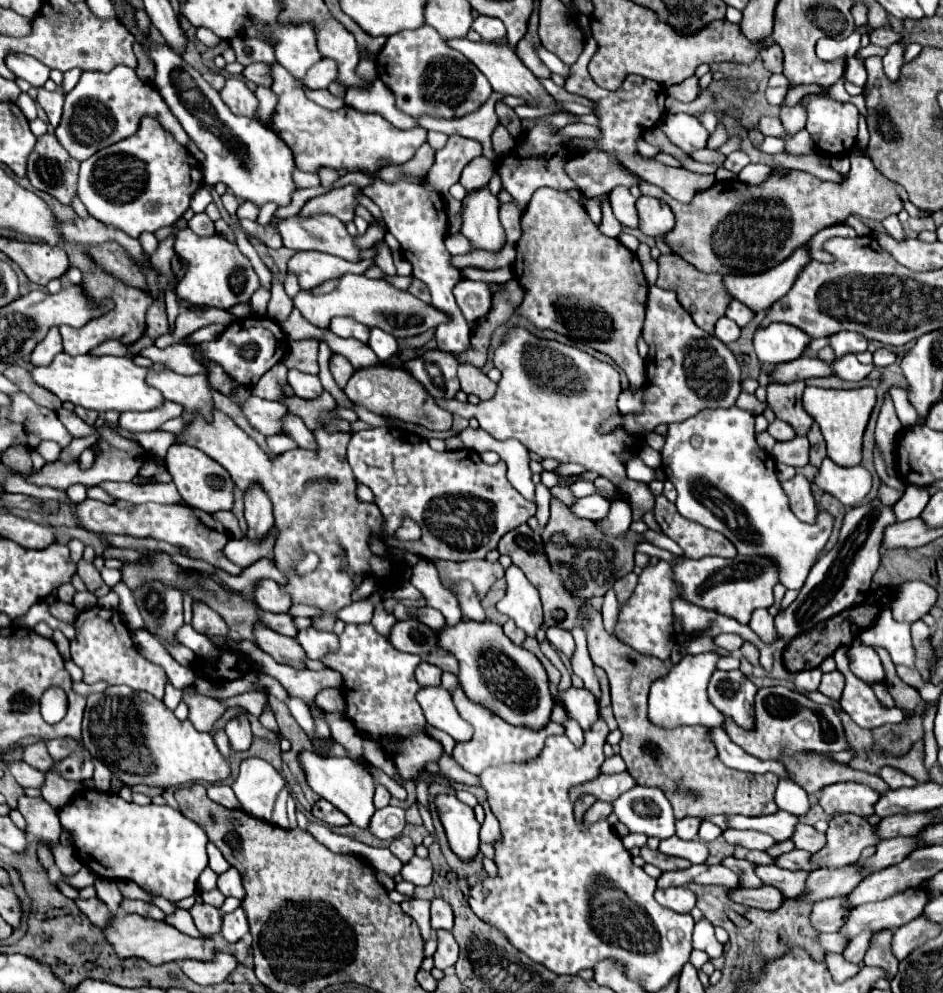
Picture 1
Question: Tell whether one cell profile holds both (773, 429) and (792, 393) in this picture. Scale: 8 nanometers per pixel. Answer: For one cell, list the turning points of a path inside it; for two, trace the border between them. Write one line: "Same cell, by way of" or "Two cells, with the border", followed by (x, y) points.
Two cells, with the border (776, 419), (785, 421), (790, 425), (797, 436)

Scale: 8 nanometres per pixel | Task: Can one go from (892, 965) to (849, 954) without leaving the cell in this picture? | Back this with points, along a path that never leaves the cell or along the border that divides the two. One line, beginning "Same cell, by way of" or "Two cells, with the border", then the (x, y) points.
Two cells, with the border (863, 961), (870, 939), (872, 938), (873, 932)

